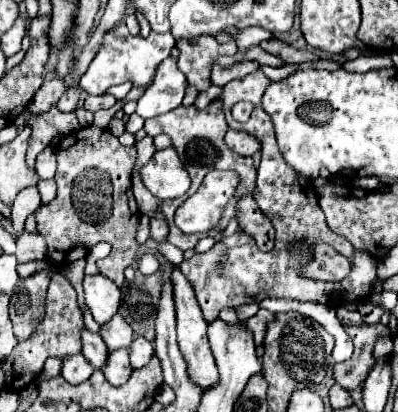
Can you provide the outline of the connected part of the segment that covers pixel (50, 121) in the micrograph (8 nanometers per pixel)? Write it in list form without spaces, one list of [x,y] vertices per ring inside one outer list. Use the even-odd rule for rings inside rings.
[[[53,106],[49,112],[29,118],[27,126],[31,126],[31,140],[29,140],[29,148],[27,148],[27,160],[29,160],[29,168],[35,168],[37,154],[43,152],[49,146],[53,136],[75,132],[81,124],[77,122],[75,114],[63,114],[63,112],[59,112],[57,106]]]

